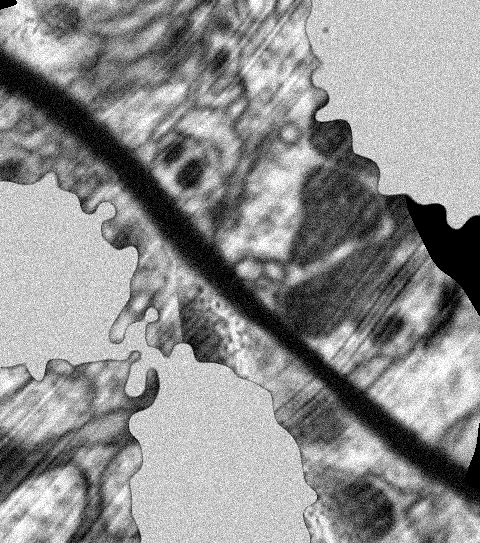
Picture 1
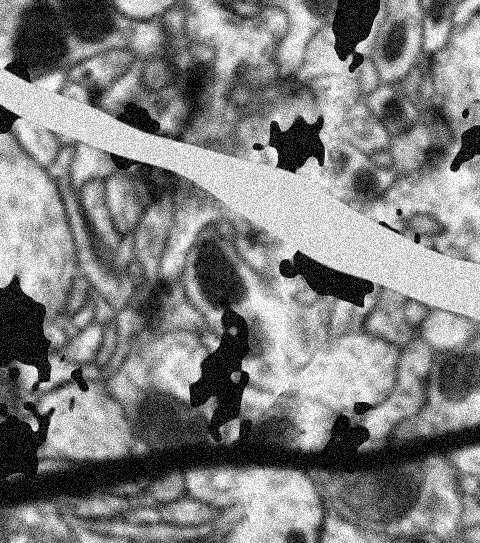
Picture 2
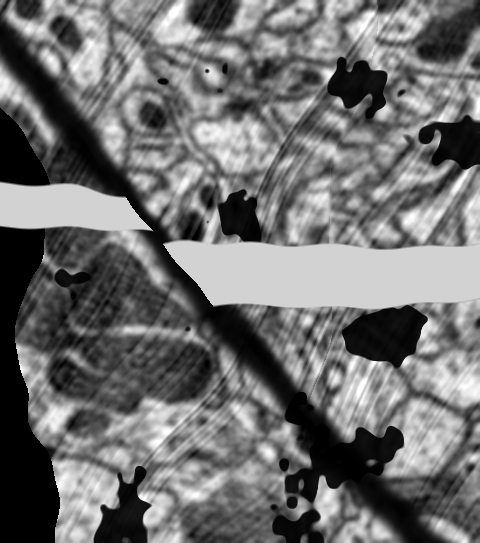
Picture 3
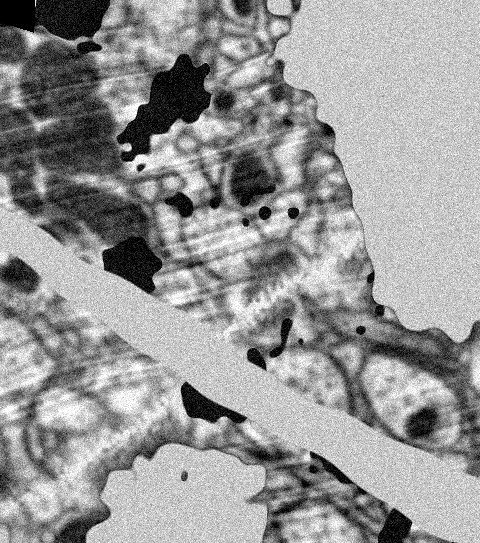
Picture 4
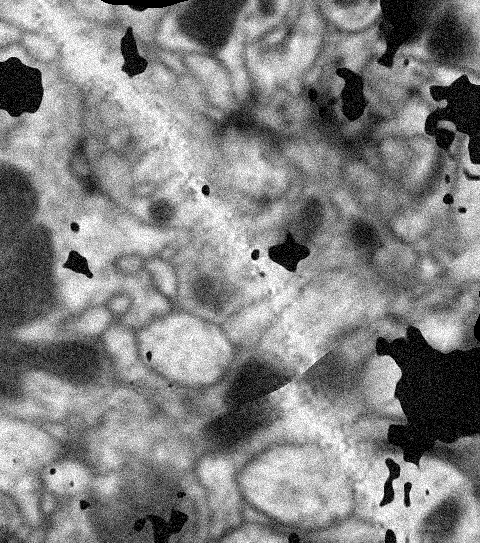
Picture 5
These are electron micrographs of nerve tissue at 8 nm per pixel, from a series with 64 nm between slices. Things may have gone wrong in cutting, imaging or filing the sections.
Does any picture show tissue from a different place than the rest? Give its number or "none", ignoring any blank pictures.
none

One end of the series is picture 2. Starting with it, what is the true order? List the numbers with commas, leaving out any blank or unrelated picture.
2, 5, 4, 3, 1

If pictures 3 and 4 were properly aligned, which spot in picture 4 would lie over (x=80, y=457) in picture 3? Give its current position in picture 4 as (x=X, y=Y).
(x=9, y=314)

